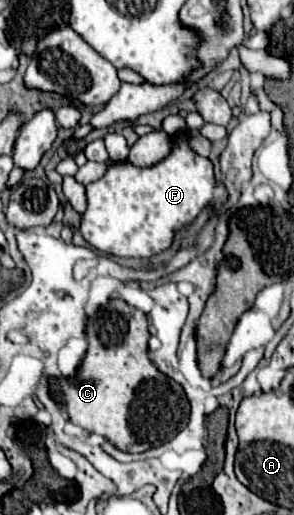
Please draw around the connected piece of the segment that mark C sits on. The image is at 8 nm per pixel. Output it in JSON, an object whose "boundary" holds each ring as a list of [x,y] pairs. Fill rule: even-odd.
{"boundary":[[[112,299],[94,317],[86,321],[88,349],[76,375],[72,379],[68,377],[48,379],[50,397],[60,407],[66,409],[74,425],[80,425],[90,433],[98,433],[106,437],[116,449],[128,453],[142,453],[174,439],[186,427],[190,417],[190,405],[184,389],[174,379],[160,373],[154,367],[154,363],[148,359],[148,337],[150,333],[148,333],[146,313],[130,307],[120,299]]]}

